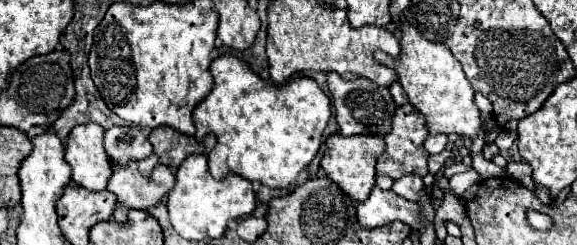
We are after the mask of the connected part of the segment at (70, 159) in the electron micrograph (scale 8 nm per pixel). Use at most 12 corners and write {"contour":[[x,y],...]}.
{"contour":[[82,123],[68,135],[72,179],[104,191],[112,161],[104,129]]}

